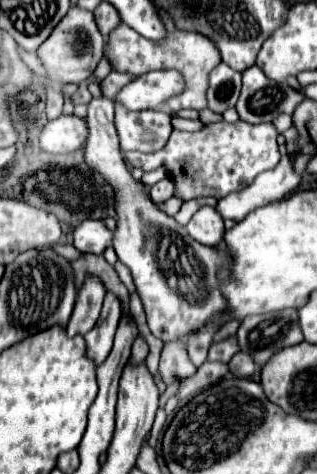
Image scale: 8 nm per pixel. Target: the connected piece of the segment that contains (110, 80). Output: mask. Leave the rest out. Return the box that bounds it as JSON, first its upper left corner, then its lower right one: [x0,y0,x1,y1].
[99,72,135,98]

